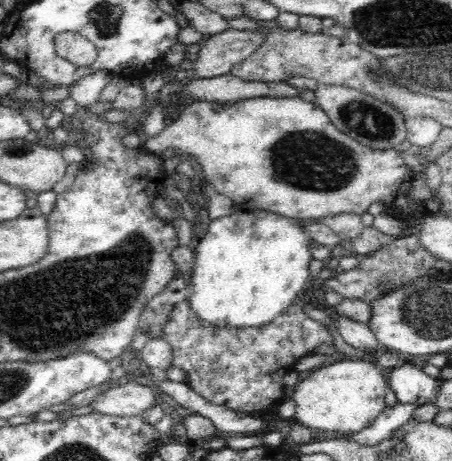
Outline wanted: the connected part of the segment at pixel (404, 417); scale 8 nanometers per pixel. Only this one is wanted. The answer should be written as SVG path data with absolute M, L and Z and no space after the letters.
M397 402L392 407L386 407L377 414L373 422L366 428L353 434L353 439L360 444L376 444L382 439L389 438L393 432L402 424L411 419L411 413L419 405L413 403Z

